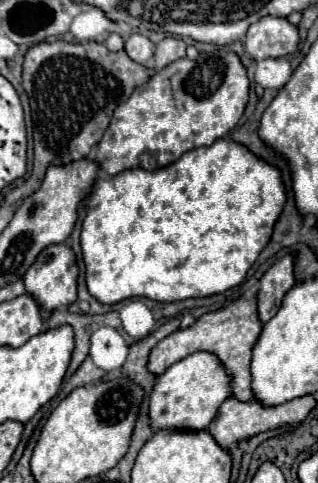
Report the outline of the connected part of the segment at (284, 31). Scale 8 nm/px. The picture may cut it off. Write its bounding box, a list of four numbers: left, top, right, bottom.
[244,16,300,60]

